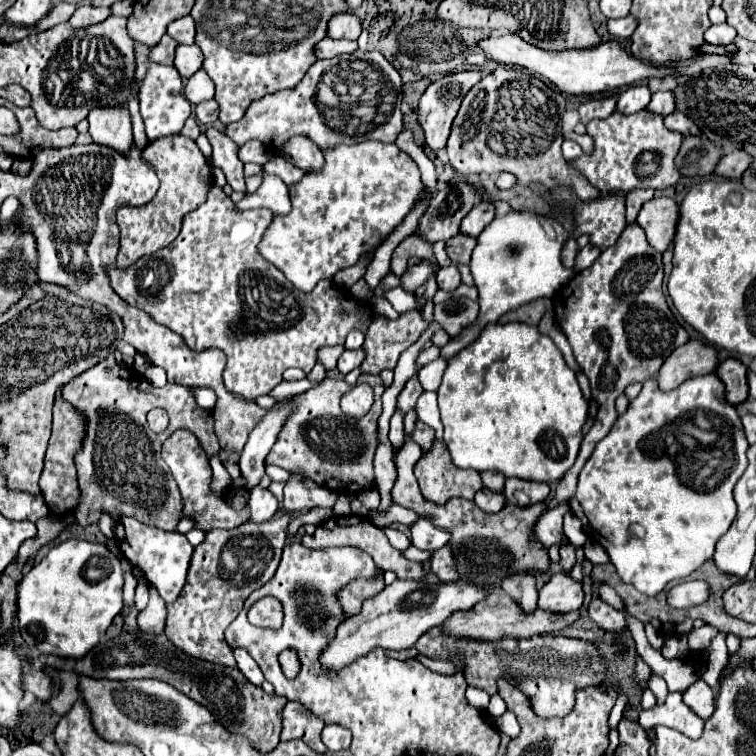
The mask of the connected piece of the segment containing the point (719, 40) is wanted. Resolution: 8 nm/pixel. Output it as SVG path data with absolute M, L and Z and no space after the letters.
M722 23L722 25L712 25L706 33L704 33L704 39L706 43L710 45L730 45L736 37L736 31L734 27L730 27L728 23Z

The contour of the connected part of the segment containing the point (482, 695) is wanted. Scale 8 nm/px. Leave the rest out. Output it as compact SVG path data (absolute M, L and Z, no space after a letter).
M468 687L464 695L466 695L466 701L472 703L470 707L480 707L482 711L486 711L486 707L488 707L488 699L490 699L490 695L488 695L486 691L476 689L476 687Z

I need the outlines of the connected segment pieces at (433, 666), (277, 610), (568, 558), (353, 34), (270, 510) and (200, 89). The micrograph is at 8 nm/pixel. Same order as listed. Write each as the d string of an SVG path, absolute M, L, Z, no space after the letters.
M419 654L417 659L430 670L440 674L451 675L456 671L455 666L449 661L429 658L422 654Z
M271 596L256 601L248 611L248 620L251 624L258 627L270 627L270 629L280 628L283 616L281 603Z
M564 545L560 547L560 567L564 571L570 571L576 563L576 557L574 557L574 545Z
M342 13L334 15L328 23L328 37L332 39L358 39L362 31L360 19L354 13Z
M258 485L250 489L248 507L250 507L250 521L262 523L274 517L274 513L278 511L278 499L272 495L270 489L262 489Z
M200 69L196 75L192 75L184 87L184 97L196 105L200 101L208 101L214 97L214 83L212 79L206 75L204 69Z

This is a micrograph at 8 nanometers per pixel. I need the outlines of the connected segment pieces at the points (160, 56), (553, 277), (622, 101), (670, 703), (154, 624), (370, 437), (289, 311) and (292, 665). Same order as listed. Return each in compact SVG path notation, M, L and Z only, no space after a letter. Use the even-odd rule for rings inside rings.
M164 35L162 41L152 49L150 59L156 61L156 63L162 63L162 65L172 65L176 45L178 45L178 43L176 43L174 39L170 39L170 35Z
M512 209L508 215L496 217L492 223L488 223L478 235L470 261L480 295L480 315L470 327L466 327L458 337L452 337L440 349L440 357L454 357L460 349L470 345L488 323L498 321L504 313L540 297L554 297L562 287L566 287L566 283L570 283L570 279L576 275L576 271L566 269L560 261L562 247L570 237L572 233L566 231L564 225L554 219L554 215L538 215L536 211L526 209Z
M634 85L634 87L626 89L626 91L620 95L618 105L616 105L616 111L624 113L624 115L642 111L642 109L648 107L650 95L652 95L652 93L650 93L648 85Z
M668 693L662 705L640 711L638 721L644 729L654 725L664 725L684 733L690 739L698 739L704 731L704 721L682 701L680 693Z
M146 581L146 585L148 585L148 591L150 591L150 601L148 601L146 609L138 613L138 627L142 631L162 633L164 621L166 621L166 603L162 603L162 597L154 589L154 585L150 585L148 581Z
M366 373L360 375L360 381L368 381L372 385L374 405L364 417L352 419L352 423L340 411L340 397L348 391L348 383L344 379L326 377L318 387L298 395L298 409L280 431L266 463L280 465L286 471L302 471L318 485L338 489L336 493L360 493L376 487L372 461L378 447L378 417L382 413L380 395L384 393L384 383L380 375Z
M210 187L206 203L202 203L196 211L190 211L184 217L184 227L180 235L164 249L158 249L152 255L144 255L136 263L126 269L116 265L106 267L106 275L110 279L110 287L130 305L146 311L158 323L166 325L180 337L184 337L186 345L192 351L206 351L206 349L220 349L226 355L224 367L224 385L230 393L256 399L258 395L266 395L272 391L280 381L282 373L288 367L298 367L304 373L310 373L316 361L316 351L326 345L342 345L350 329L360 327L362 331L368 329L374 313L358 313L360 301L352 299L348 291L340 291L334 281L320 281L312 293L296 291L296 287L278 271L272 263L260 257L256 245L262 239L262 233L272 221L270 209L250 209L250 211L236 211L230 197L220 187ZM248 219L254 221L256 231L254 235L240 243L232 245L228 239L230 227L240 221Z
M284 649L280 653L280 665L287 678L295 678L301 669L297 652L294 649Z

